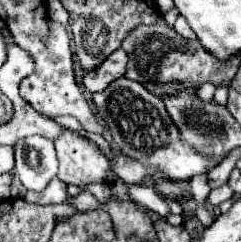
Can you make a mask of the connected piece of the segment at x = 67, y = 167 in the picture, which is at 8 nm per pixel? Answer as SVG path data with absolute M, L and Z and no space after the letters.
M61 127L55 139L59 171L57 177L71 185L107 183L107 171L111 169L101 149L85 137L81 131Z

